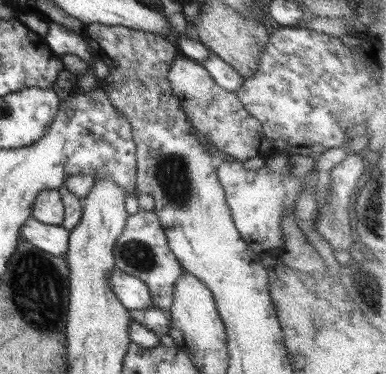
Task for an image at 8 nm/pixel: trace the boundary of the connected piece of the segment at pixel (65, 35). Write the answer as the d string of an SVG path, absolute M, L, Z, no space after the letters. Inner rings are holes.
M49 21L48 32L44 38L55 55L61 57L65 54L73 54L84 60L88 68L93 70L92 52L88 41L82 34L78 35L75 31L64 27L60 23Z

